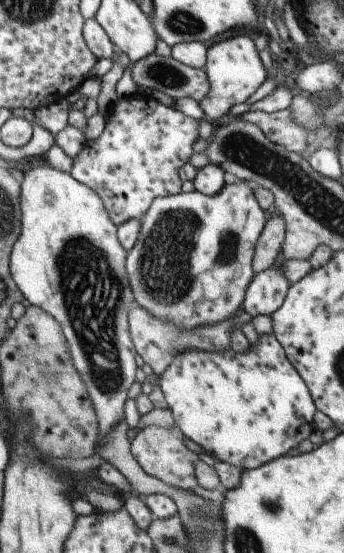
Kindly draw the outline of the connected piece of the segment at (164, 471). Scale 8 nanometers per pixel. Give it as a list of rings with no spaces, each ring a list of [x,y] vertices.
[[[151,425],[145,429],[139,430],[136,438],[132,441],[132,453],[141,468],[152,477],[157,477],[169,485],[173,485],[185,490],[191,490],[198,486],[196,464],[200,461],[198,454],[193,453],[185,443],[183,437],[186,437],[179,425],[173,429],[157,427]]]

